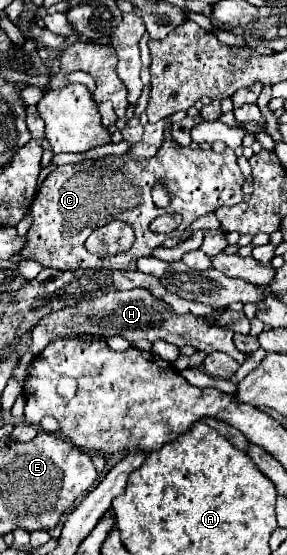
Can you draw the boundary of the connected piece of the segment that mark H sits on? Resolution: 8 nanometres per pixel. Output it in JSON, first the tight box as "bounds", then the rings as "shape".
{"bounds":[30,288,246,364],"shape":[[[134,288],[130,292],[116,292],[116,294],[104,294],[100,298],[92,298],[88,302],[82,302],[78,306],[72,308],[64,308],[58,310],[46,318],[42,318],[36,328],[32,330],[32,346],[30,352],[32,354],[40,354],[40,350],[44,350],[46,344],[50,344],[56,338],[76,338],[76,336],[98,336],[98,338],[110,338],[110,336],[122,336],[130,342],[138,342],[138,340],[148,340],[148,342],[156,342],[156,340],[164,340],[176,346],[184,346],[190,344],[196,350],[204,350],[204,352],[226,352],[228,356],[232,356],[234,360],[238,360],[238,364],[242,364],[246,360],[246,354],[238,352],[232,336],[234,332],[228,330],[228,326],[220,326],[218,318],[224,310],[214,310],[208,316],[196,318],[196,316],[180,316],[176,314],[164,300],[152,296],[150,290],[144,288]]]}

